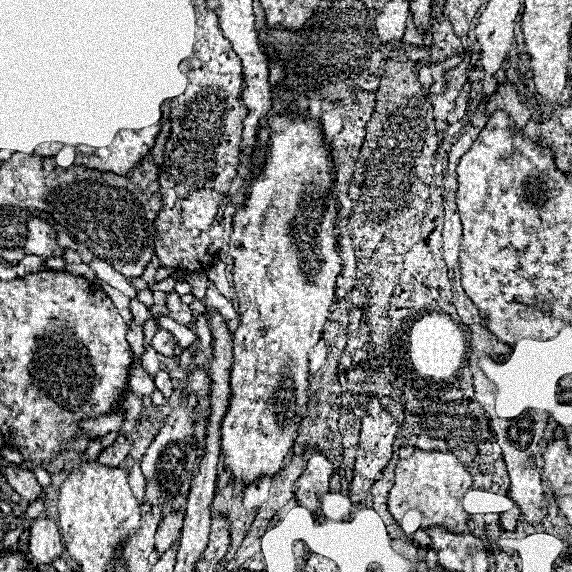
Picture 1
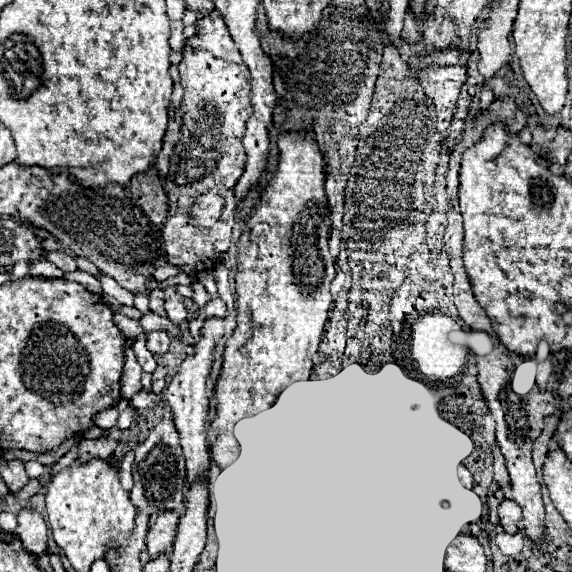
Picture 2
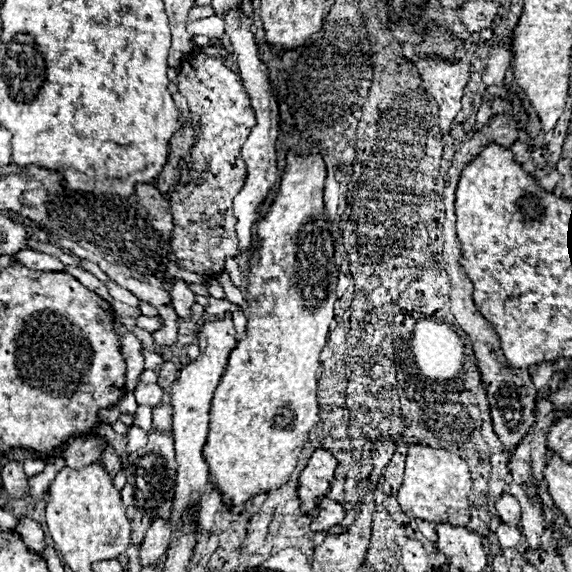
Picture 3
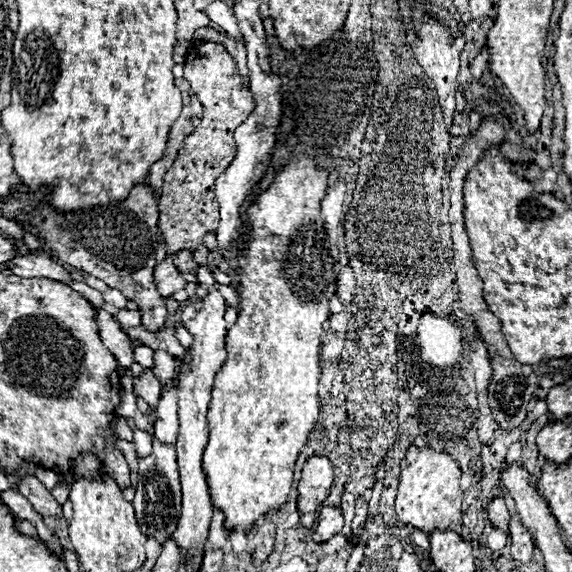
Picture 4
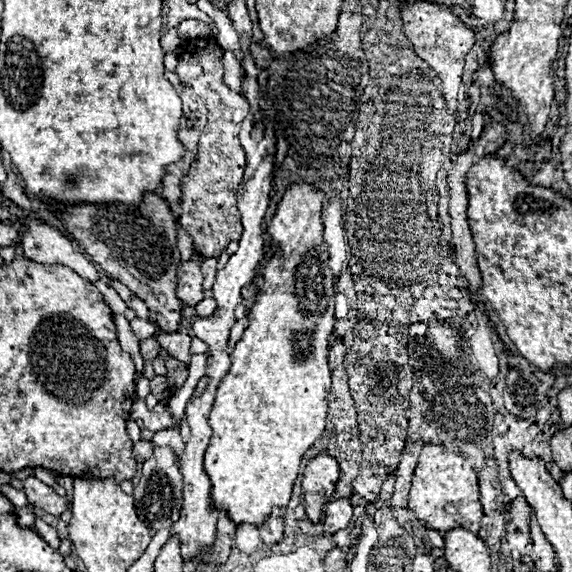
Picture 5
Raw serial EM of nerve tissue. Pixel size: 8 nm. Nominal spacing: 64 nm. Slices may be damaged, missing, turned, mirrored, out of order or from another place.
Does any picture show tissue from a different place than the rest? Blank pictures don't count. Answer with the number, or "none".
none

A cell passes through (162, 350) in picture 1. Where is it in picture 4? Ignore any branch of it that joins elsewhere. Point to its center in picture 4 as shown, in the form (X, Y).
(117, 243)

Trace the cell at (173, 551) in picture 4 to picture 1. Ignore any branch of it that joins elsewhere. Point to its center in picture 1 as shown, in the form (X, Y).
(169, 531)

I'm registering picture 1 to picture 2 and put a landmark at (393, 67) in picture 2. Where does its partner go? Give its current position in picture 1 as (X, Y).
(397, 60)

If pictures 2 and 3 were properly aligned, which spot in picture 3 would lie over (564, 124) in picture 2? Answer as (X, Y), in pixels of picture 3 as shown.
(560, 134)

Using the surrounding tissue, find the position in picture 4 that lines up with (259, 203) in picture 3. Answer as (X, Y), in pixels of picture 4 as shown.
(247, 184)

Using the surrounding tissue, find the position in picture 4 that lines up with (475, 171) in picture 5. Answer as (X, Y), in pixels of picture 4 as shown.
(477, 178)

